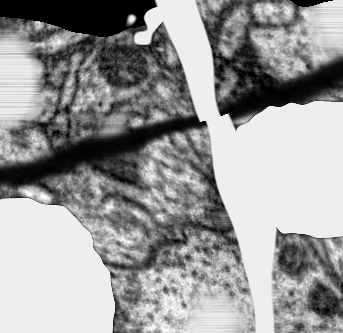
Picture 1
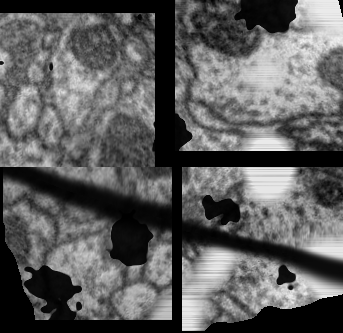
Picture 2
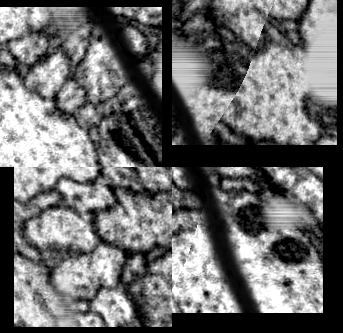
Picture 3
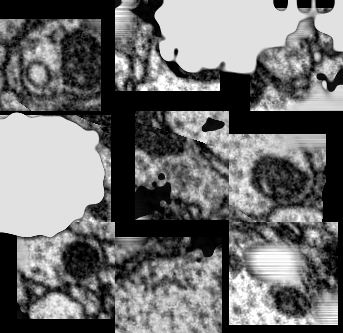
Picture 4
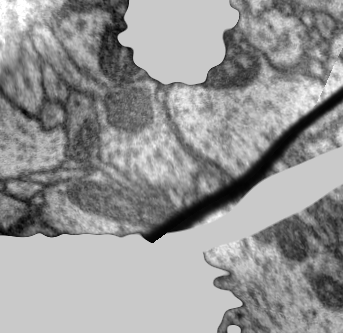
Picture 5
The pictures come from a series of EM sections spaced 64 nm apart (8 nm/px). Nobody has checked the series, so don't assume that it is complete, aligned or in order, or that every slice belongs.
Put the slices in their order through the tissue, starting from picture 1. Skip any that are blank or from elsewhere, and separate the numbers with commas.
1, 2, 3, 4, 5

